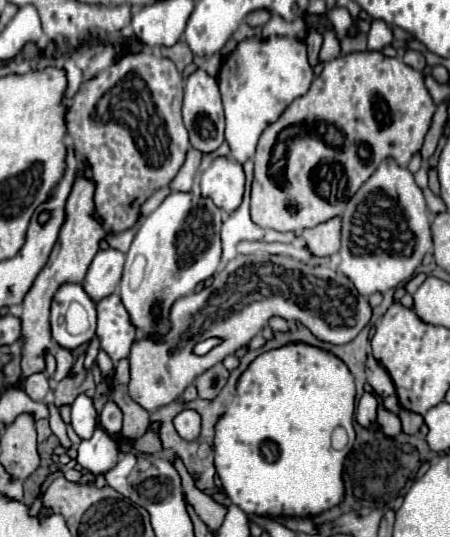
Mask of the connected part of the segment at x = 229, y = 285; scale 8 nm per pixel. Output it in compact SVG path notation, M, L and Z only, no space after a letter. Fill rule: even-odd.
M268 254L266 256L236 256L234 260L226 264L224 270L214 274L210 286L202 288L200 292L188 294L186 298L178 298L178 302L174 302L174 306L170 308L170 334L166 334L162 342L150 342L146 334L138 336L128 356L130 358L130 384L128 384L130 396L148 412L170 404L184 392L186 386L190 386L196 380L196 376L210 370L214 364L222 362L228 354L234 354L238 348L246 346L262 330L262 326L268 322L270 316L296 320L304 324L306 328L310 328L312 334L318 336L320 340L326 340L332 344L348 344L370 322L372 308L368 304L368 298L360 296L358 290L354 290L354 284L350 282L350 278L330 268L306 266L304 262L298 262L290 256L268 256ZM206 338L222 338L222 342L214 346L210 354L204 354L204 356L192 354L194 342L202 342Z

